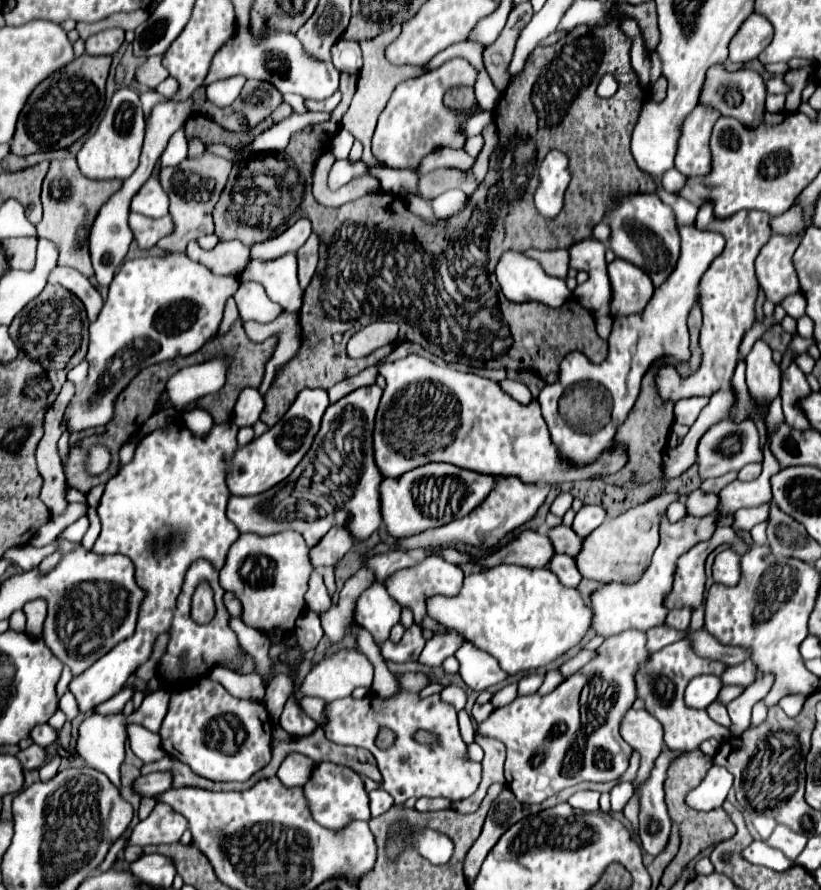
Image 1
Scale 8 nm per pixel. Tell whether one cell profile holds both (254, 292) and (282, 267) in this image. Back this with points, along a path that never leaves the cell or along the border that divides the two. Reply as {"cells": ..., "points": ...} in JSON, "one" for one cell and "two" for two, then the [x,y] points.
{"cells":"two","points":[[244,270],[242,281],[257,281],[261,283],[264,289],[266,289],[268,297],[272,301],[279,303],[285,310]]}

